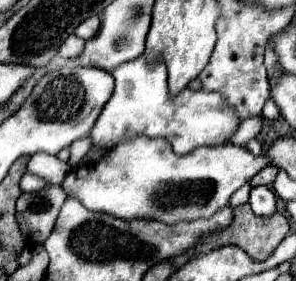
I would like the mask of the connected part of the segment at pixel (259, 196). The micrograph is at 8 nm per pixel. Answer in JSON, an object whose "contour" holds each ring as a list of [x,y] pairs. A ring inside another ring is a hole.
{"contour":[[[256,186],[250,190],[250,206],[258,216],[270,216],[276,212],[276,196],[268,186]]]}

